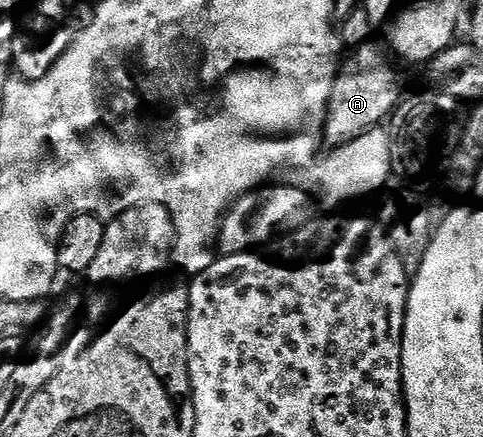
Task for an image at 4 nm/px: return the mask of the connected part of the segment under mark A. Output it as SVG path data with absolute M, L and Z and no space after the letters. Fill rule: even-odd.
M372 41L354 48L352 55L355 56L348 63L346 60L335 76L333 93L327 106L327 119L321 125L321 139L328 148L340 147L367 131L376 130L401 102L403 87L391 68L392 60L388 52L382 46L379 48L377 43Z

